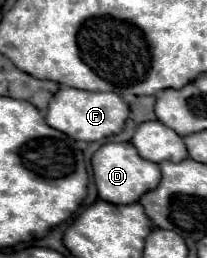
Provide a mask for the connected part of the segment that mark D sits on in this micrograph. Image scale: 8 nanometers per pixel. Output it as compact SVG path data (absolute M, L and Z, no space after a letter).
M105 143L105 145L101 145L91 157L91 167L93 167L99 199L103 199L107 203L115 203L115 205L137 203L143 193L155 189L161 181L159 165L139 157L137 149L131 143Z

